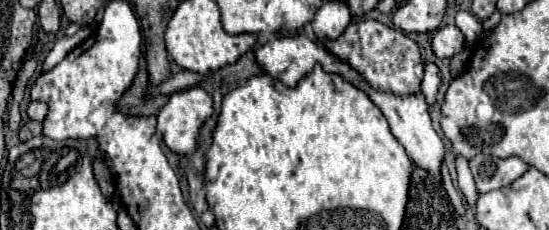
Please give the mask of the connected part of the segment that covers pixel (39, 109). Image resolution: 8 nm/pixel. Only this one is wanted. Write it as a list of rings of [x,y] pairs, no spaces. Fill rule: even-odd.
[[[31,102],[27,108],[27,116],[29,116],[29,120],[41,122],[47,116],[47,104],[45,102]]]

